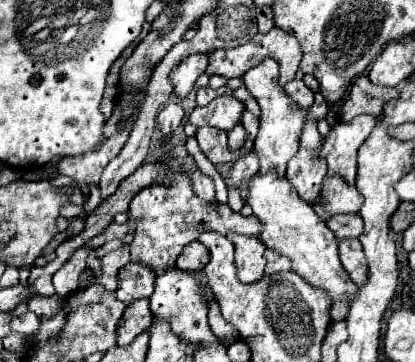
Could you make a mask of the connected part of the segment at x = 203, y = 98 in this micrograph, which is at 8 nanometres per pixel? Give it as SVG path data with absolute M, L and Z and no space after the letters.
M204 87L204 89L198 89L198 107L204 107L208 105L212 99L220 97L220 95L232 95L234 91L228 89L228 87L220 87L220 89L210 89L210 87Z

